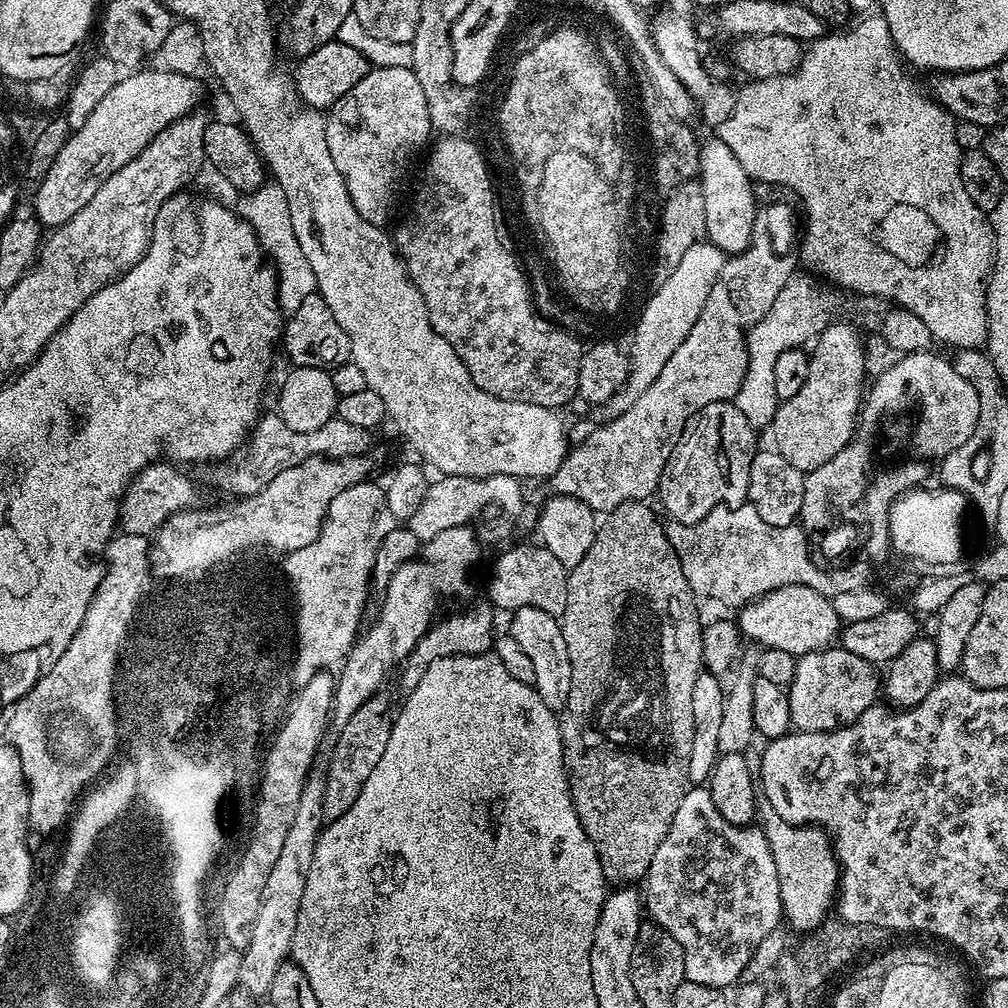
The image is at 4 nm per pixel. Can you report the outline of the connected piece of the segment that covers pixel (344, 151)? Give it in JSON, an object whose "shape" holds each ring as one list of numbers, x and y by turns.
{"shape":[[406,67,371,69,366,78,362,78,358,85,332,105,325,119,325,128,330,156,346,182,354,208,372,225,383,227,400,196,402,182,414,154,427,147,428,138,432,135,428,100,415,72]]}

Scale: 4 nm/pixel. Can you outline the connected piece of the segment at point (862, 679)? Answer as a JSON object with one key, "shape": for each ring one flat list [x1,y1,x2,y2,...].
{"shape":[[829,646,820,652,808,652,799,657,794,666,794,678,786,689,792,728,797,732,833,732,836,728,844,728,847,724,853,724,862,714,862,710,877,703,881,695,882,680,879,675,876,677,875,670,877,669,872,662,850,654,850,651,841,646]]}

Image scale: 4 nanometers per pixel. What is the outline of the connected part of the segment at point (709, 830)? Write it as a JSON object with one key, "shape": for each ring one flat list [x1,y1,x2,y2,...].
{"shape":[[692,786,682,802,678,802,678,814,674,814,674,822,670,822,670,830,666,830,666,838,662,838,662,846,654,850,654,858,648,867,648,875,643,881,642,888,648,891,646,894,646,912,648,912,655,923,662,925,682,946,684,951,684,978,690,982,702,982,702,986,714,986,725,990,731,989,732,983,740,980,742,970,746,970,746,962,750,962,750,954,758,950,758,942,766,938,775,928,781,927,784,907,780,897,780,883,778,882,778,866,774,866,774,854,770,850,770,842,766,838,763,827,760,826,741,826,726,822,722,814,718,814,718,806,714,806,712,796,708,793,707,787]]}

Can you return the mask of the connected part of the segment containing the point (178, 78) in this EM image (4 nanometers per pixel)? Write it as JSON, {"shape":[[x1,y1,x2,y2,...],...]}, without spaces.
{"shape":[[142,68,121,77,114,89,110,90,101,102,98,102,97,109,90,114,83,126,69,135,62,150,58,150,58,158,54,158,48,173,35,185,36,213,34,216,45,229,59,228,61,224,74,218,74,214,78,214,78,211,94,198,94,194,98,192,105,179,137,157,166,126,199,107,202,86,195,75,174,73,165,68,146,69]]}

